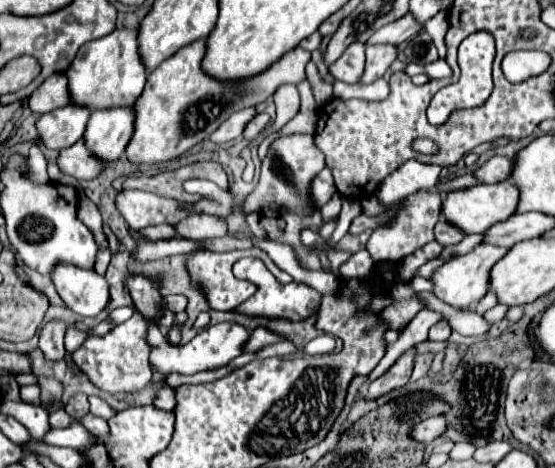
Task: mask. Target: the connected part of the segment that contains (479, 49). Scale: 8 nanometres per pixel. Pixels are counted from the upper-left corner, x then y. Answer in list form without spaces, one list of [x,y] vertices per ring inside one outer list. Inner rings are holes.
[[[486,31],[474,33],[460,43],[460,49],[458,49],[458,63],[462,69],[460,81],[454,85],[446,85],[442,91],[438,91],[434,95],[434,99],[428,107],[428,123],[430,125],[444,125],[454,111],[474,109],[474,107],[480,107],[484,101],[488,101],[488,97],[492,93],[492,61],[494,61],[494,55],[496,55],[494,39]]]

